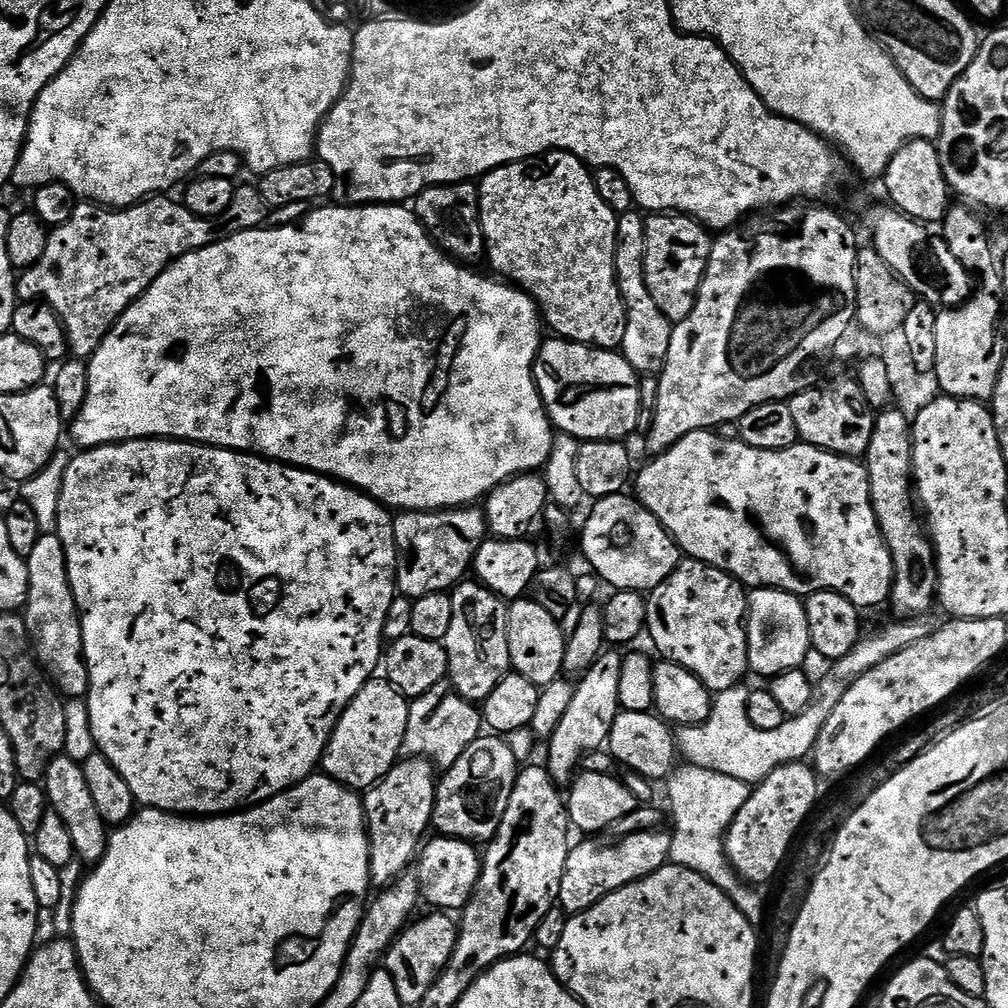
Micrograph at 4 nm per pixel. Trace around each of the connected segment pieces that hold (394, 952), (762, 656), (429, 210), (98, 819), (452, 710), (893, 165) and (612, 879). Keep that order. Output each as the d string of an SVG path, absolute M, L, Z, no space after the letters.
M436 910L433 916L413 919L408 927L396 937L392 947L383 957L383 967L394 978L394 987L398 989L398 998L406 1006L415 1006L422 1002L426 990L434 986L434 982L442 974L446 962L450 962L450 954L454 954L458 924L451 915Z
M754 588L748 592L748 667L753 673L771 678L789 672L803 665L803 660L810 656L810 626L806 622L804 600L792 592L783 592L777 588Z
M463 180L457 184L439 184L422 190L414 198L414 211L428 236L453 260L472 266L485 255L484 235L480 221L480 189L475 183Z
M61 754L50 762L42 781L42 787L48 796L51 811L62 818L66 825L66 831L70 833L70 842L74 842L76 851L75 859L81 860L87 866L94 866L106 854L108 849L108 838L110 835L109 825L105 824L102 814L94 806L94 798L86 787L86 774L84 765L79 759L71 760L68 754Z
M445 682L426 690L418 699L408 705L406 738L403 755L408 758L427 760L440 770L447 770L462 758L466 746L477 740L482 734L482 712L473 701L459 696L451 683Z
M912 140L894 158L883 174L882 183L888 191L887 199L893 208L925 226L939 225L950 207L950 189L942 174L942 162L935 143L930 140Z
M671 831L639 832L619 837L612 844L599 844L599 839L584 838L581 844L573 843L568 850L566 870L562 870L562 886L558 901L559 911L568 916L590 910L602 898L654 874L669 863Z

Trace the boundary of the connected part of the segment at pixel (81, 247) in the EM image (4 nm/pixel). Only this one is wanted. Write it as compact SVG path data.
M241 183L236 189L234 198L230 198L230 206L226 206L222 214L209 220L194 214L179 199L164 199L168 198L145 198L139 204L133 204L131 208L115 210L91 202L77 203L71 218L65 224L55 225L49 231L46 254L42 254L42 258L38 258L34 266L19 273L17 297L21 301L41 300L56 311L64 324L64 333L68 336L73 357L91 358L116 319L180 256L210 246L227 236L263 228L270 216L266 198L262 198L260 189L255 183L244 185Z

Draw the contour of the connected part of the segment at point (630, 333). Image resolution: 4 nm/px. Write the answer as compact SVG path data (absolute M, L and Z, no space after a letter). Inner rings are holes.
M636 210L619 213L616 221L614 266L618 290L622 294L626 314L626 334L622 338L620 348L626 362L630 362L630 366L637 374L656 376L664 368L666 354L670 354L670 338L674 325L666 318L666 314L662 314L662 310L658 310L658 302L650 298L650 290L646 286L644 273L646 226L644 222L645 217Z

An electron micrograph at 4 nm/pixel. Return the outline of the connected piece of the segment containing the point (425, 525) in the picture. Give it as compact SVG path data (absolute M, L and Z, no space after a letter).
M476 506L446 508L443 512L400 512L392 521L396 539L396 587L399 595L417 600L426 594L448 592L469 575L476 551L484 545L488 521Z

